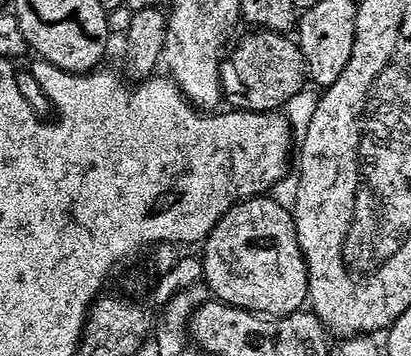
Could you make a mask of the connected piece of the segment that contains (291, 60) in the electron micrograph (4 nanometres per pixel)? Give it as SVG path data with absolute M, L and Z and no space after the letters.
M265 30L247 33L238 45L235 43L229 49L220 66L225 103L231 109L244 112L274 112L277 104L278 107L285 105L293 95L307 87L308 77L302 55L289 35Z

